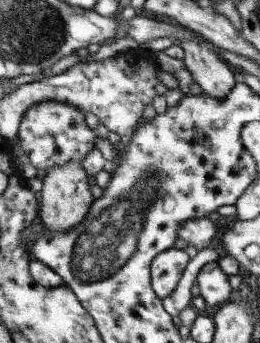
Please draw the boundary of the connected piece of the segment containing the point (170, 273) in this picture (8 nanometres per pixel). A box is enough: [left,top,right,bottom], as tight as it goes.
[150,248,191,300]

